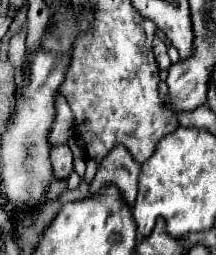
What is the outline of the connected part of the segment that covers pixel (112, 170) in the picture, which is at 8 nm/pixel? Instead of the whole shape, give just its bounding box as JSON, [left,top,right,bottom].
[89,146,141,206]

